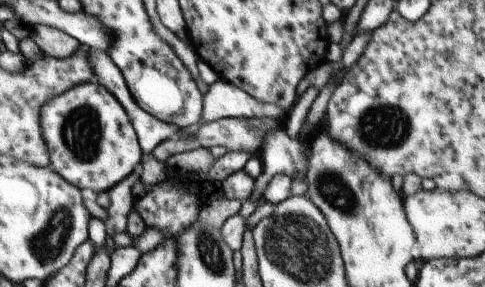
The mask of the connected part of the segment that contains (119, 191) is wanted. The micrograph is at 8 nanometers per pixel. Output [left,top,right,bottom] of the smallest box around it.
[105,164,142,254]

